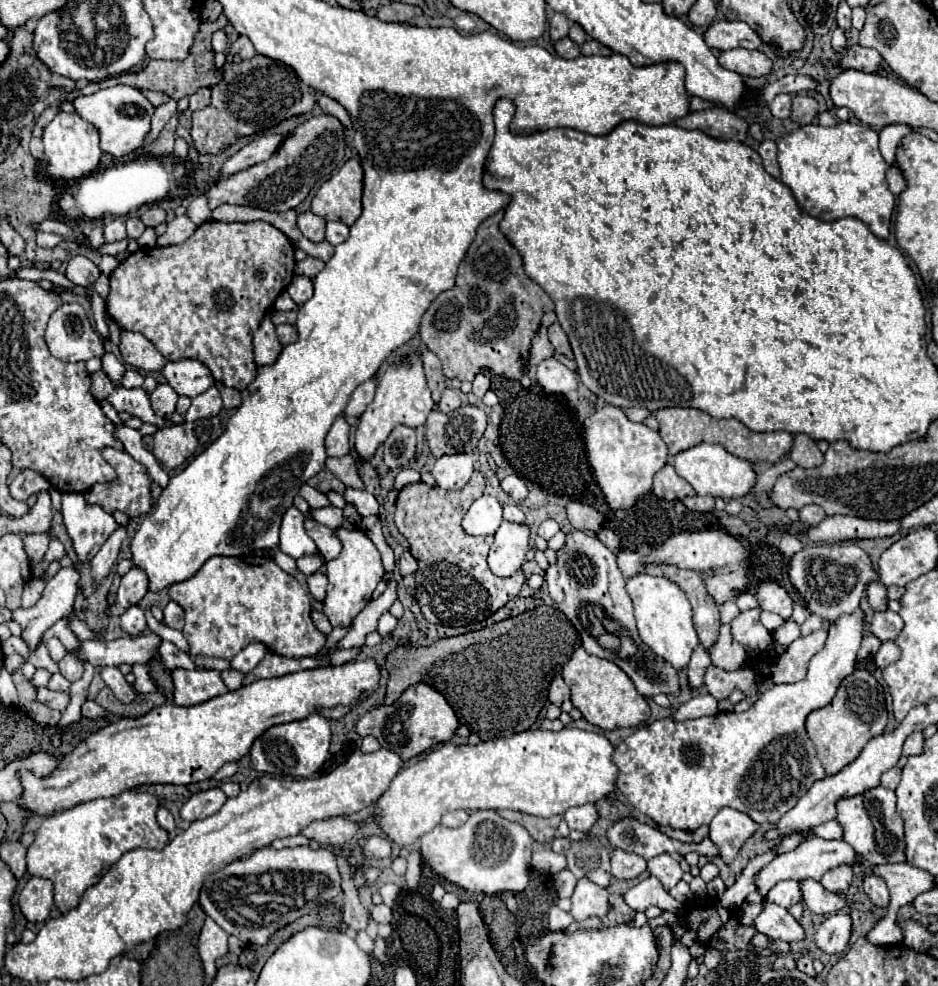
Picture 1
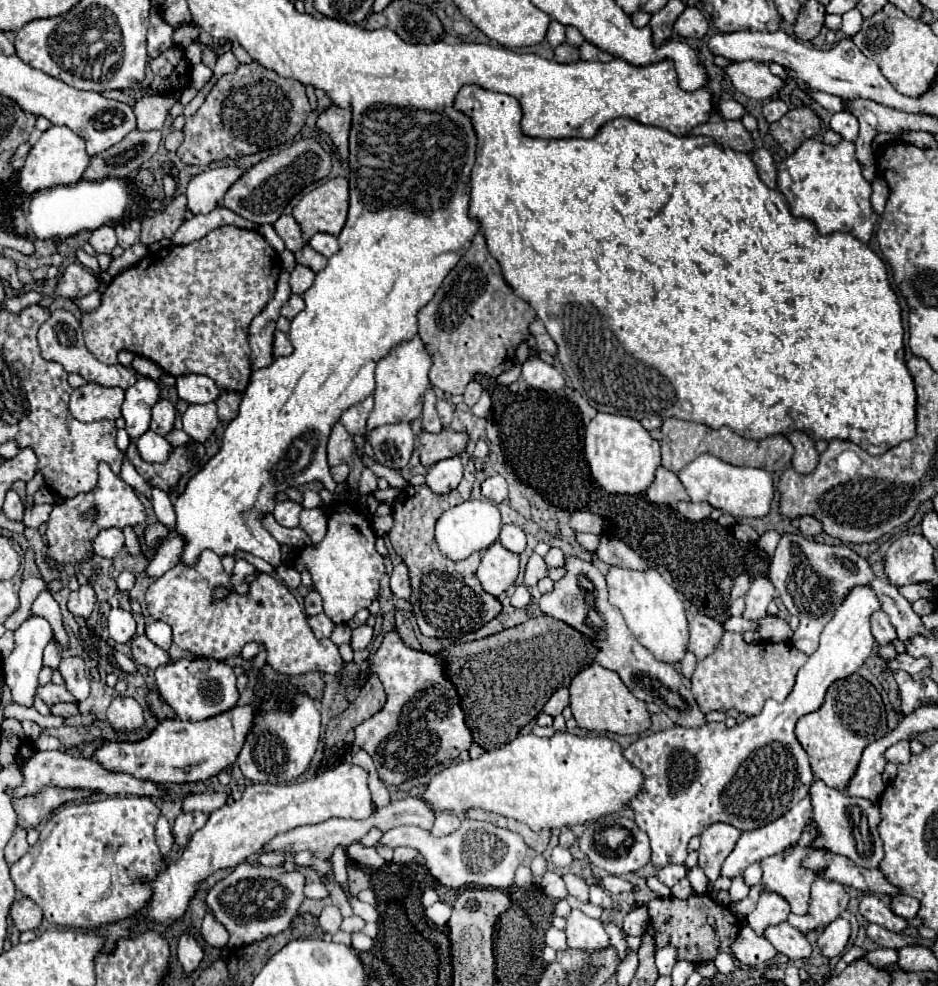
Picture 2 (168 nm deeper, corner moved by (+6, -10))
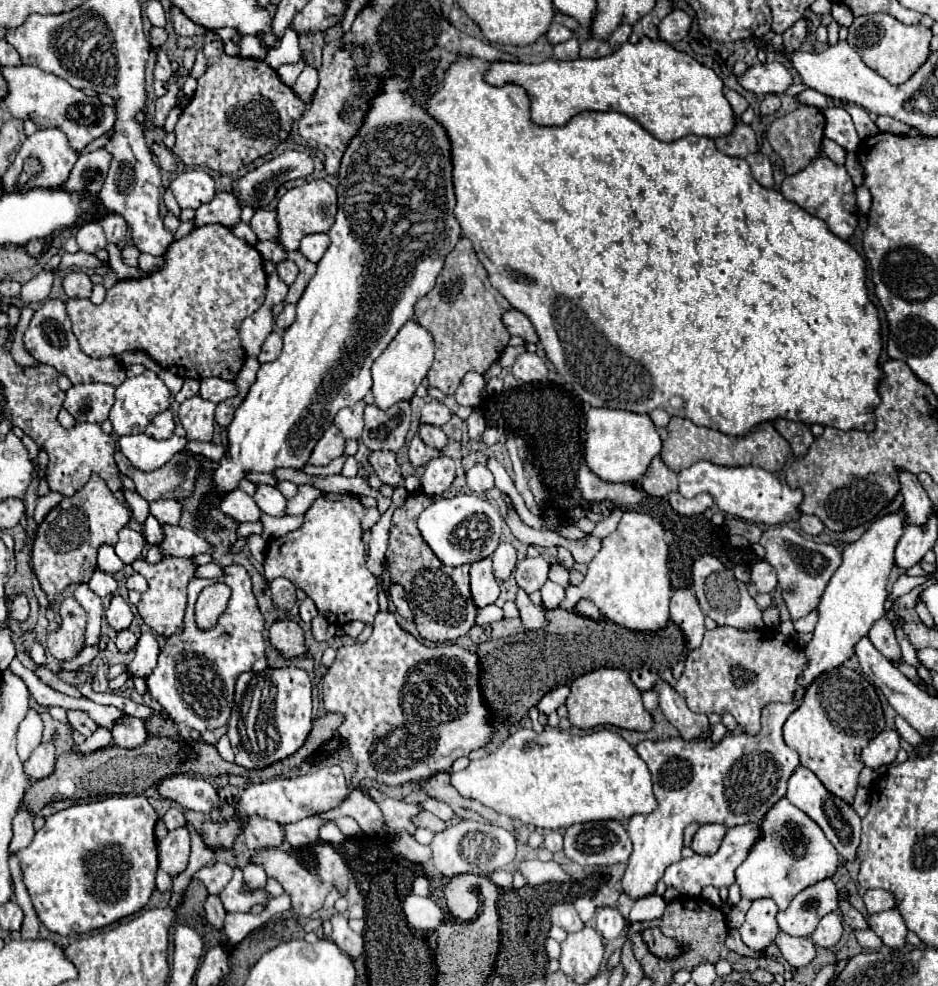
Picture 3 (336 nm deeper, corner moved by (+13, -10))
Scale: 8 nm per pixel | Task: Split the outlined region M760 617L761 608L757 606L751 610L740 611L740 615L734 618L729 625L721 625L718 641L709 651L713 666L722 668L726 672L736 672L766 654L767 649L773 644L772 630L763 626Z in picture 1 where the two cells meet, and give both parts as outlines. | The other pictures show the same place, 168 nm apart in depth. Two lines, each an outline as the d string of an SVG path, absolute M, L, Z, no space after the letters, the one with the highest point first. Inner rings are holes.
M759 606L754 609L748 609L745 611L740 611L740 615L734 618L729 624L731 626L732 639L736 643L744 644L744 646L749 646L754 650L759 651L760 655L766 654L767 649L773 644L772 630L766 629L760 621L761 608Z
M721 625L718 641L709 651L712 665L726 672L740 671L760 658L760 653L732 639L731 626Z

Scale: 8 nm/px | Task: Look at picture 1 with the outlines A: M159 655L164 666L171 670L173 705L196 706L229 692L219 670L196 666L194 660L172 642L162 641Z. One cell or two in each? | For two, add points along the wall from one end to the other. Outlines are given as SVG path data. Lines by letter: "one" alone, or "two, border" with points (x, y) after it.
A: two, border (206, 670), (176, 667), (171, 671)

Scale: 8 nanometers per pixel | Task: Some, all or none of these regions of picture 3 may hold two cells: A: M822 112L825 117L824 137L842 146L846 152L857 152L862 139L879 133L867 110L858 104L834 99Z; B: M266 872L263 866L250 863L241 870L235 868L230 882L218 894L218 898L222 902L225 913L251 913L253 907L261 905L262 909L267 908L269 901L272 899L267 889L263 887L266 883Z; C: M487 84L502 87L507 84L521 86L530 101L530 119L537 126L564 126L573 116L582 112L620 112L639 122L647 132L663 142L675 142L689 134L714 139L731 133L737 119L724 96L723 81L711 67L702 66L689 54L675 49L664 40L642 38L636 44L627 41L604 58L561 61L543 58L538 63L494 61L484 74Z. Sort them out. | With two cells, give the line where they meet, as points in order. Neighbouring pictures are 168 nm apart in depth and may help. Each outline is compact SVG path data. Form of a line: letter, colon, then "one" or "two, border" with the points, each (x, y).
A: two, border (831, 103), (835, 106), (841, 106), (850, 115), (857, 134), (861, 139)
B: two, border (242, 870), (244, 885), (248, 889), (258, 885), (262, 886)
C: one

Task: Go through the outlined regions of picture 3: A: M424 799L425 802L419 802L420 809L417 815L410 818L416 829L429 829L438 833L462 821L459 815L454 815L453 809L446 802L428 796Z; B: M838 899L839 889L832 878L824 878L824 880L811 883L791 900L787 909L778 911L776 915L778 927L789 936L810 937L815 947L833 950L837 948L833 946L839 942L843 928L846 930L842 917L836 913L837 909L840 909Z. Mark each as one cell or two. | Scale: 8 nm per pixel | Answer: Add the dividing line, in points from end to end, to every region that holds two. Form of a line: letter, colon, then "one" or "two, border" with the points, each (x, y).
A: two, border (420, 809), (423, 808), (430, 811), (445, 822), (454, 816)
B: two, border (835, 912), (827, 913), (818, 922), (810, 936)

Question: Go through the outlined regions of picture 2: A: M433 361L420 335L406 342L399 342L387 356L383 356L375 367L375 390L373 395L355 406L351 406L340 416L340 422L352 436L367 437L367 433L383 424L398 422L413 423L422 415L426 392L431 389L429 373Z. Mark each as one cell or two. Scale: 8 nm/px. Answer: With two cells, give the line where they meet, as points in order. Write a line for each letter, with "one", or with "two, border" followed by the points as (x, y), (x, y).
A: two, border (373, 395), (373, 405), (366, 421), (367, 432)

